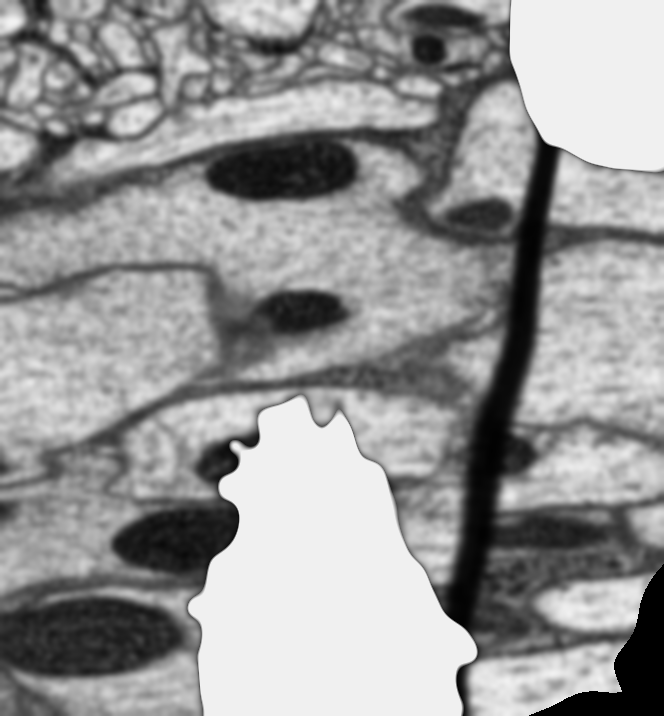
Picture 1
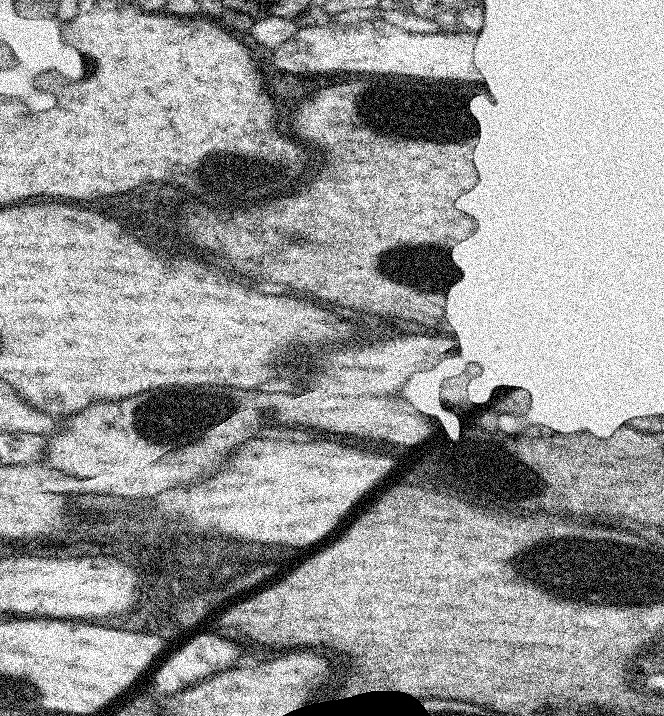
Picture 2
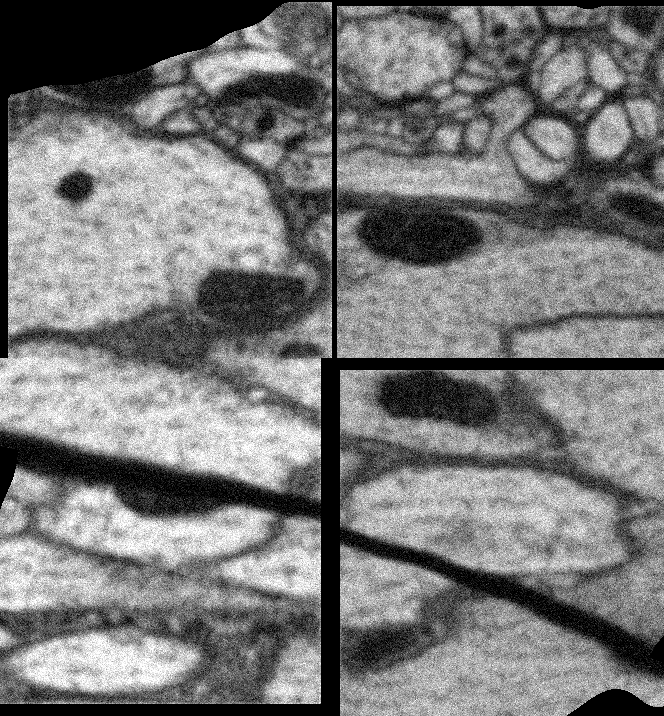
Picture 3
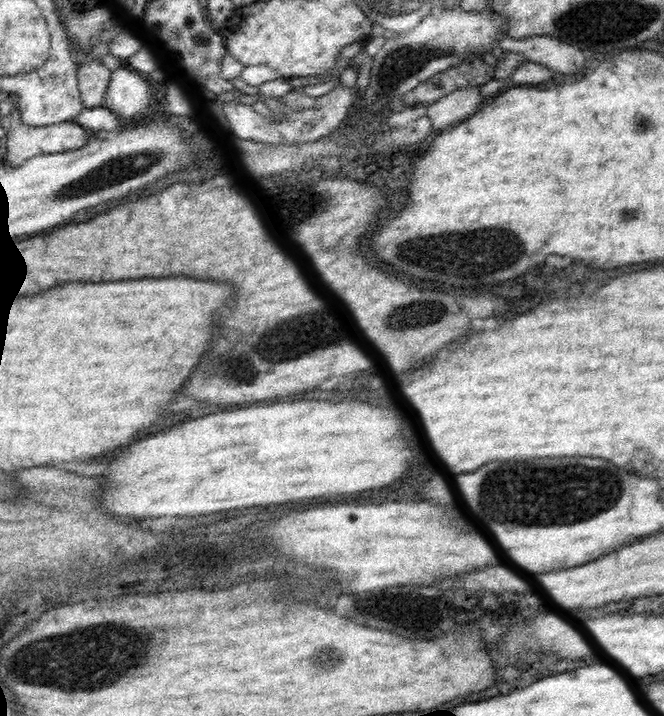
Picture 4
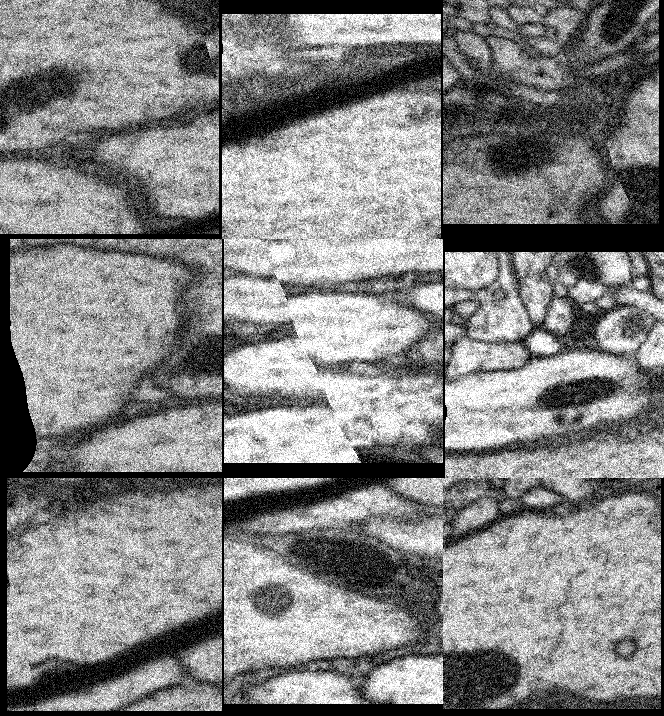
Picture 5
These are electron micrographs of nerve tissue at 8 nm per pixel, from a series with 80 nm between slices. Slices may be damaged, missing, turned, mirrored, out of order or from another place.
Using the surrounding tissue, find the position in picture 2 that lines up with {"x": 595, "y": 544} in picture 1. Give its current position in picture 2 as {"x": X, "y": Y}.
{"x": 67, "y": 526}

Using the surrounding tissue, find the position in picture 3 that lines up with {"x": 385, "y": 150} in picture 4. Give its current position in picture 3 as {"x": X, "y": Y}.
{"x": 322, "y": 182}

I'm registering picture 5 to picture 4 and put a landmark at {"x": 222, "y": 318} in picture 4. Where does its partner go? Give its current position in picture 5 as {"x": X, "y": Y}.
{"x": 211, "y": 301}

